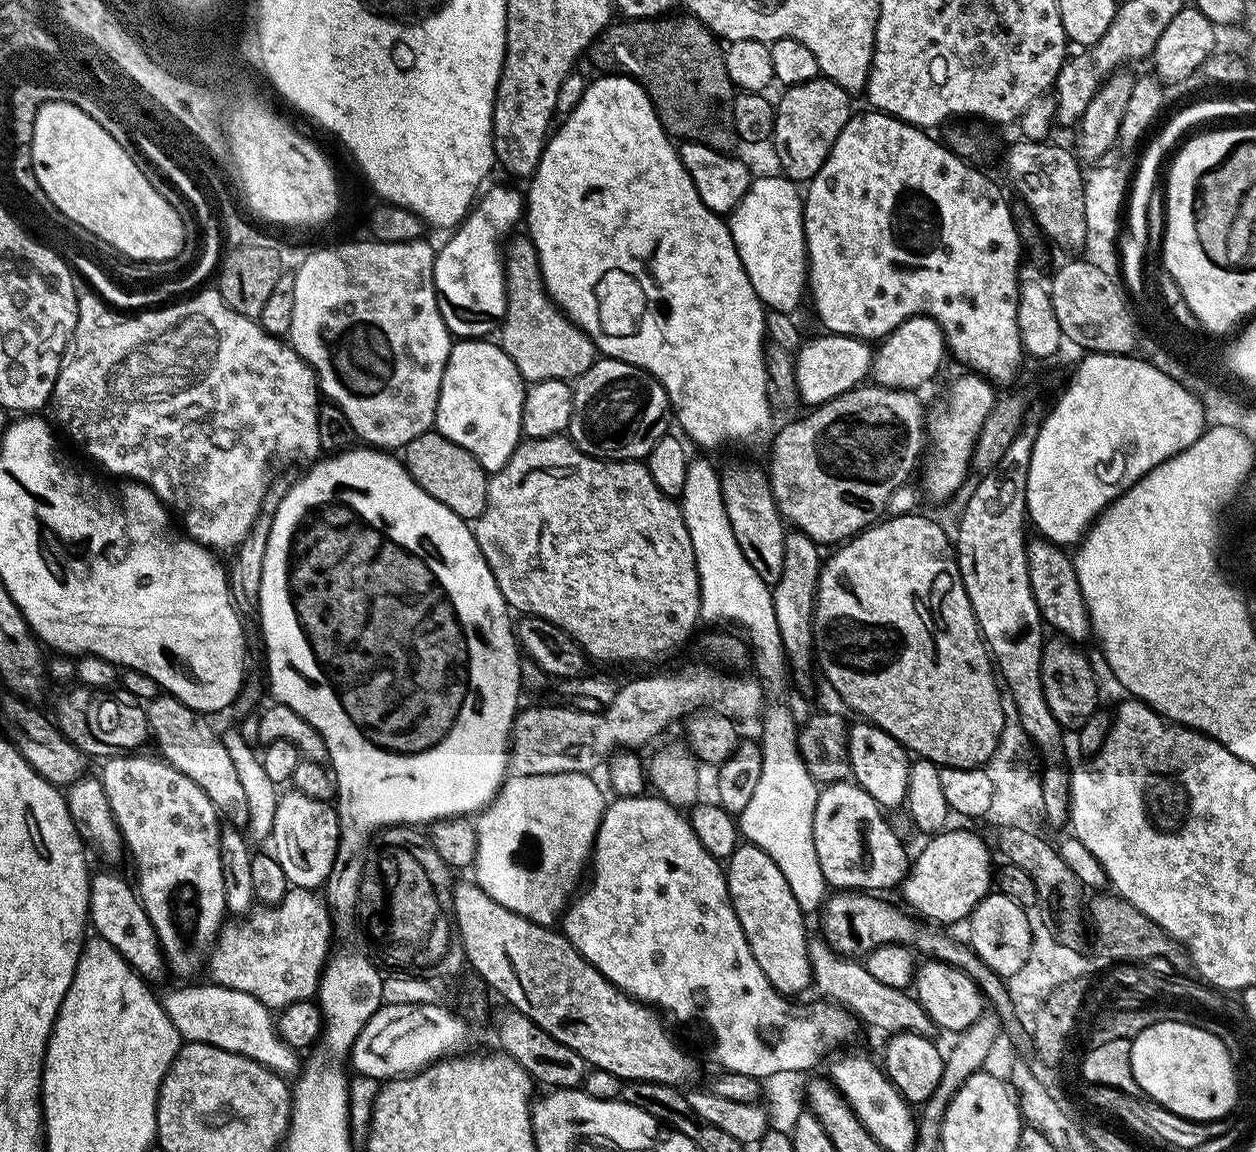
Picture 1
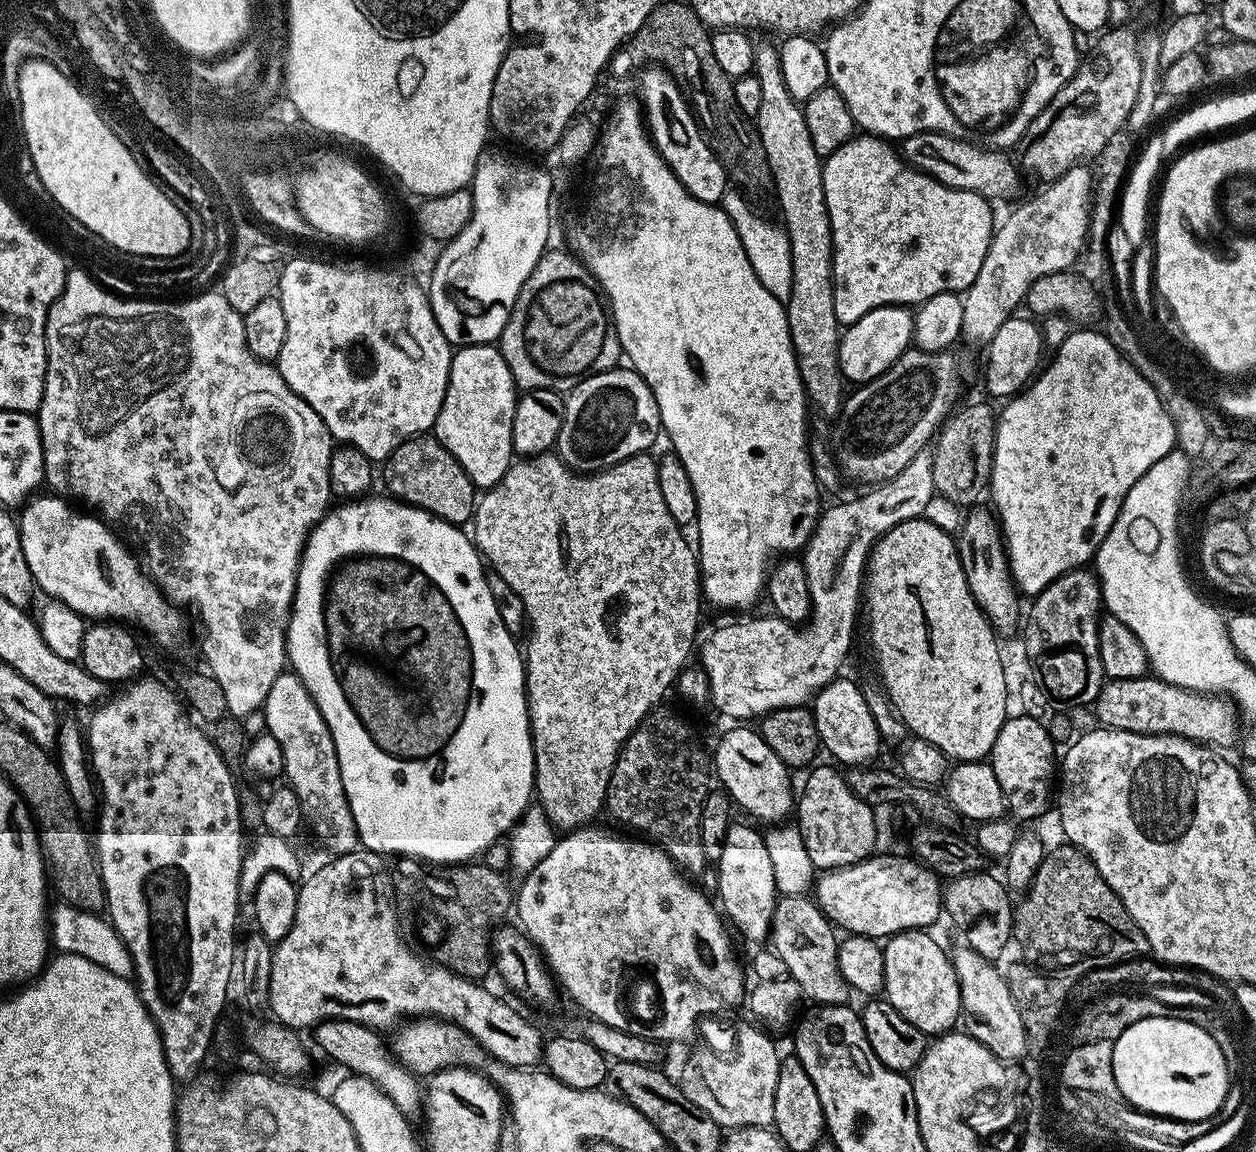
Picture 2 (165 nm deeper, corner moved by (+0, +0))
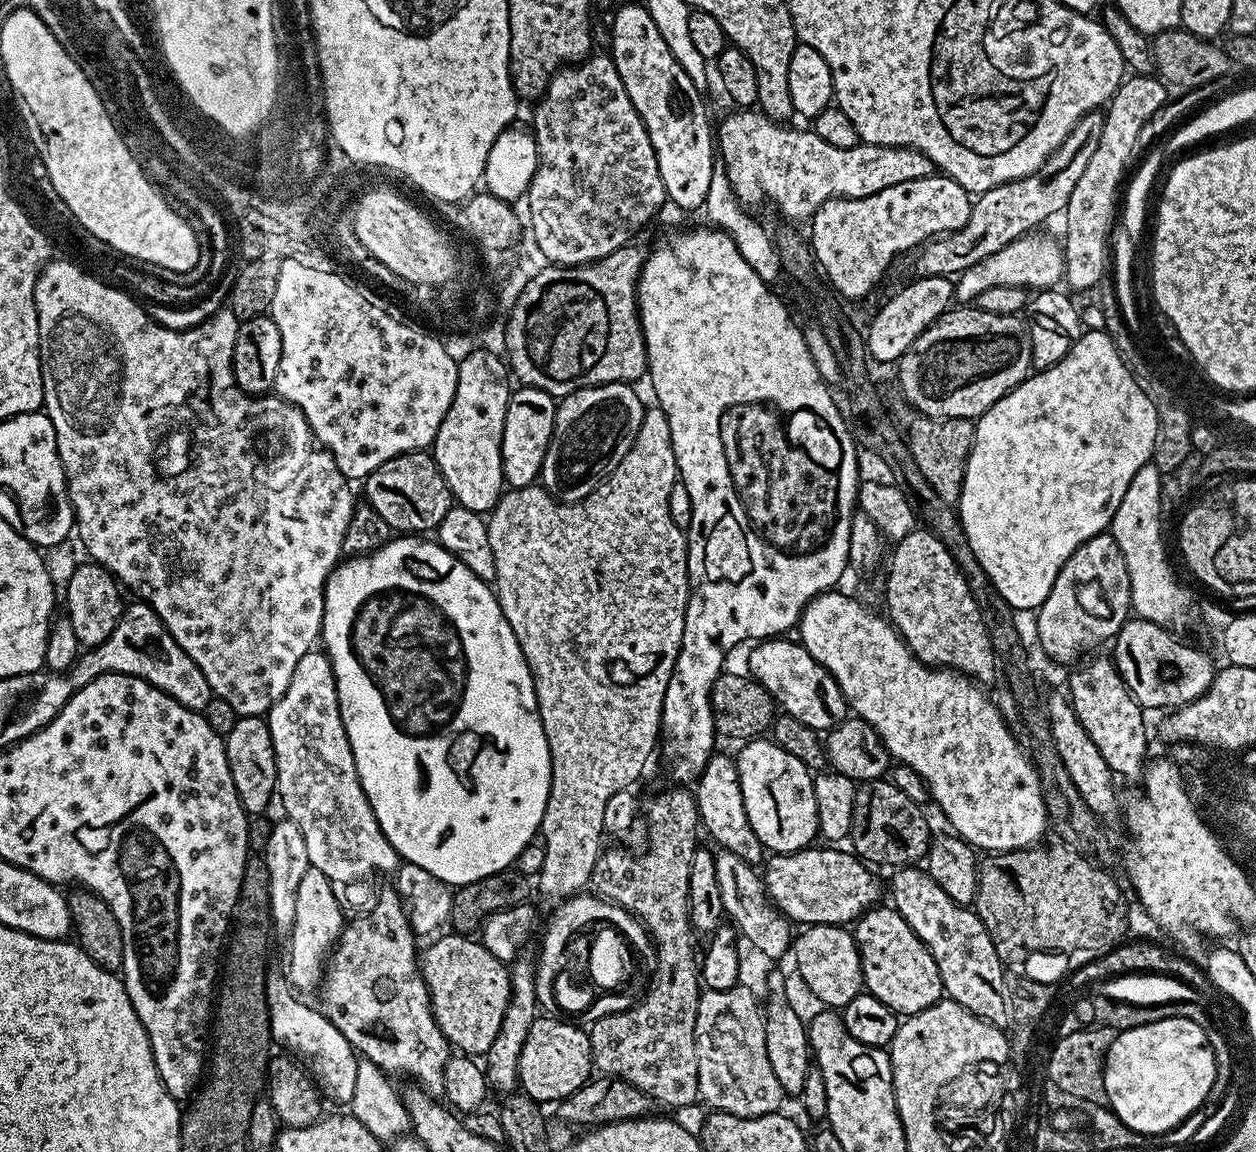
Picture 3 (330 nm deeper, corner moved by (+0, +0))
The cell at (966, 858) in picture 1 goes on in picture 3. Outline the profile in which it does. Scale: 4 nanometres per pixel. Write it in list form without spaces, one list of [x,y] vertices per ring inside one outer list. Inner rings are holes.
[[[809,846],[807,848],[801,848],[798,852],[789,852],[787,854],[776,854],[767,861],[768,873],[764,872],[762,879],[764,886],[767,889],[768,899],[772,902],[777,909],[780,910],[788,918],[789,921],[800,923],[800,926],[811,926],[813,924],[838,924],[841,926],[851,925],[853,922],[860,919],[869,908],[879,905],[880,900],[880,884],[876,881],[876,876],[871,867],[865,861],[861,860],[859,856],[853,854],[851,851],[845,850],[843,852],[843,847],[840,846],[824,846],[828,848],[816,848],[817,846]]]

